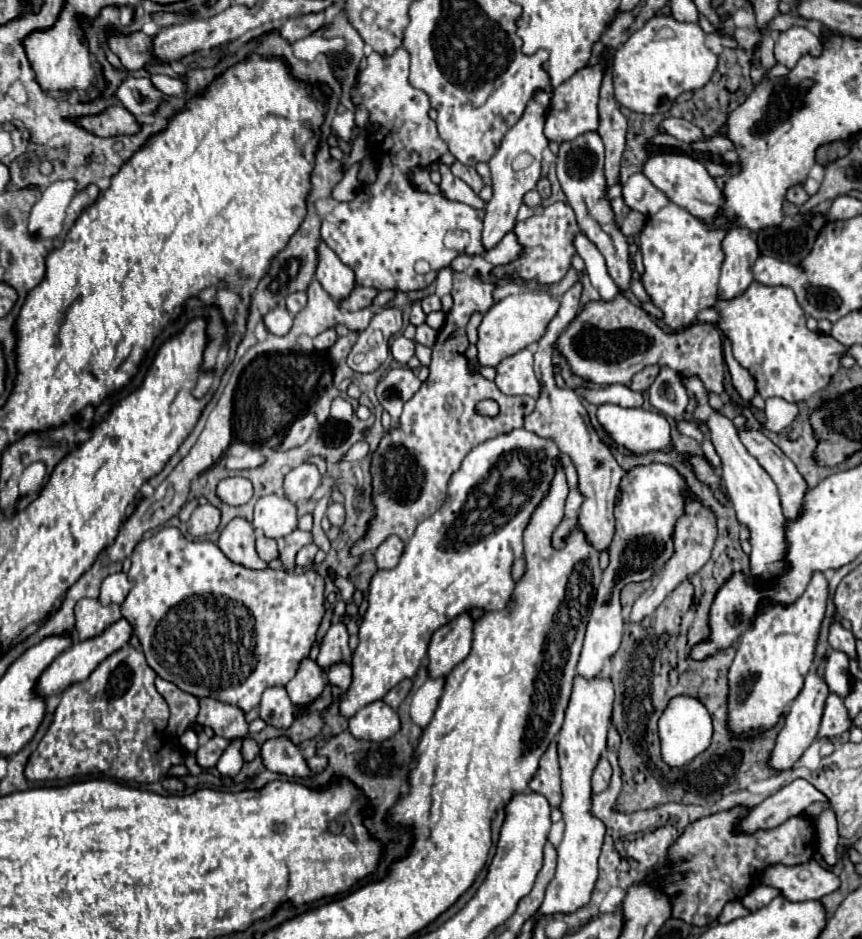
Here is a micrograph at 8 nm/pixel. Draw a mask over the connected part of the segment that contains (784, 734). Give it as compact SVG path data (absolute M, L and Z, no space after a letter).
M809 672L807 678L805 678L805 686L803 686L801 694L793 700L793 704L791 704L787 716L785 716L785 726L781 728L781 732L777 736L775 750L771 752L769 764L775 770L779 770L779 772L789 770L801 758L801 754L811 746L811 742L815 740L815 736L819 732L819 722L821 722L821 716L823 716L823 706L825 706L827 694L829 694L829 688L827 688L823 676L819 672Z

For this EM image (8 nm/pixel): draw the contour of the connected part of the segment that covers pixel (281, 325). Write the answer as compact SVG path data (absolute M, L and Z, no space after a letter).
M275 306L275 310L271 310L265 318L263 318L265 326L269 332L277 334L277 336L283 336L291 330L293 326L293 316L289 314L289 310L285 306Z

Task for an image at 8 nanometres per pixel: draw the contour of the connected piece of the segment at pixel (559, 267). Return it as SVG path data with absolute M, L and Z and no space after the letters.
M555 202L533 214L531 218L517 222L513 228L513 234L519 238L519 244L523 246L523 254L517 260L511 260L503 266L495 266L491 270L497 278L521 278L527 282L537 282L541 286L557 284L567 270L571 268L571 260L577 254L573 246L573 238L579 234L579 226L575 220L575 212L565 202Z

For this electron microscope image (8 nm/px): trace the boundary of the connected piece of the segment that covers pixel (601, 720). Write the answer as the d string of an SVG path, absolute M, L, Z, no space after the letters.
M577 676L573 692L565 710L565 722L557 734L559 744L559 766L563 782L561 812L565 820L565 836L557 846L557 872L549 882L545 900L537 916L543 914L569 914L585 906L591 898L591 890L597 880L597 858L601 852L605 826L601 820L591 816L591 774L605 750L607 726L611 722L613 706L613 682L611 678L583 678Z

